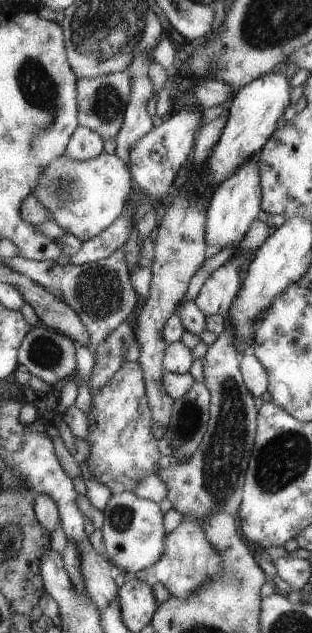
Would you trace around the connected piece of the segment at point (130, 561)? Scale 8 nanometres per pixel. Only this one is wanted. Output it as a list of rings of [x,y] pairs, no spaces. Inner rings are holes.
[[[133,492],[114,493],[108,497],[104,508],[103,525],[99,530],[102,535],[103,548],[100,554],[112,562],[114,572],[132,573],[150,567],[163,552],[164,530],[162,528],[162,512],[159,503],[141,499]]]

